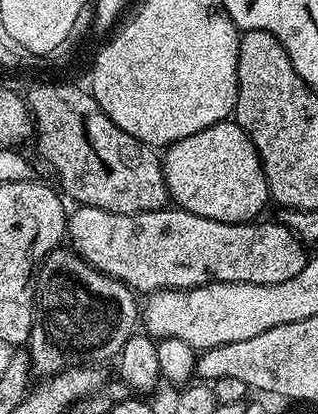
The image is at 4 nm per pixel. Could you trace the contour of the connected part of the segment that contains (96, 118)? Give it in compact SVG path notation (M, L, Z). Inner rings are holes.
M46 82L43 86L31 88L28 105L34 120L34 134L38 138L38 154L54 169L59 182L57 185L67 199L75 198L78 206L98 206L113 214L143 214L146 210L160 210L167 205L166 181L162 179L159 151L121 130L103 112L89 89L65 86L62 82Z

